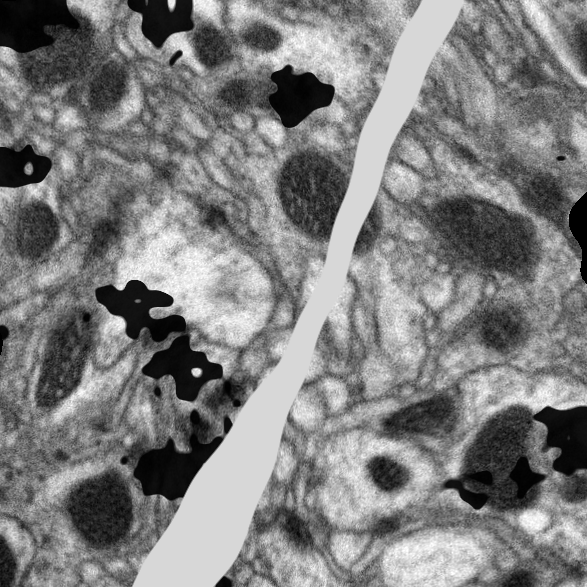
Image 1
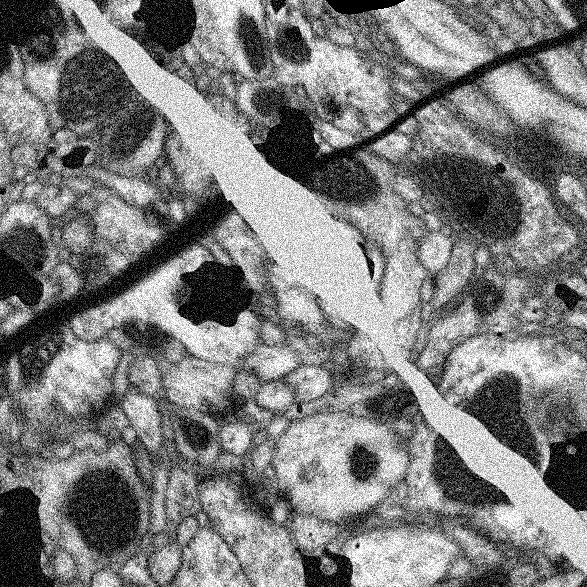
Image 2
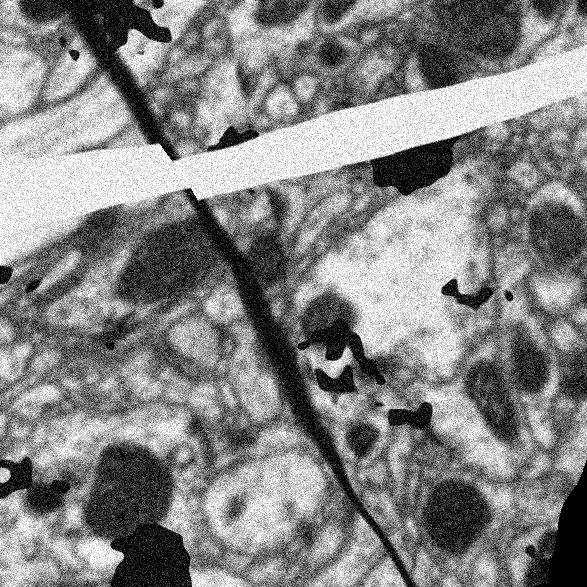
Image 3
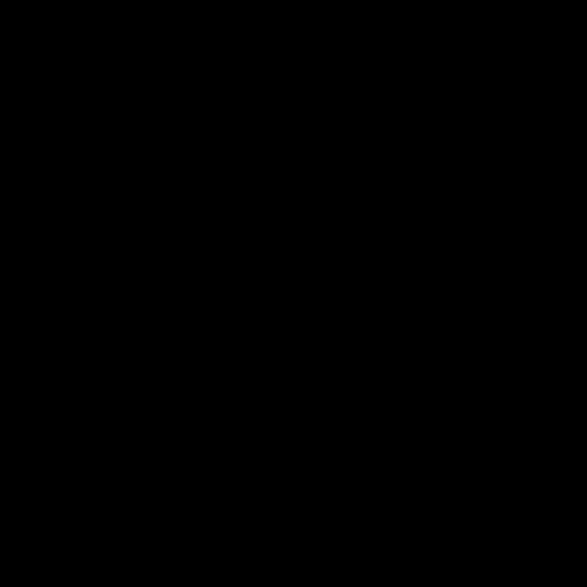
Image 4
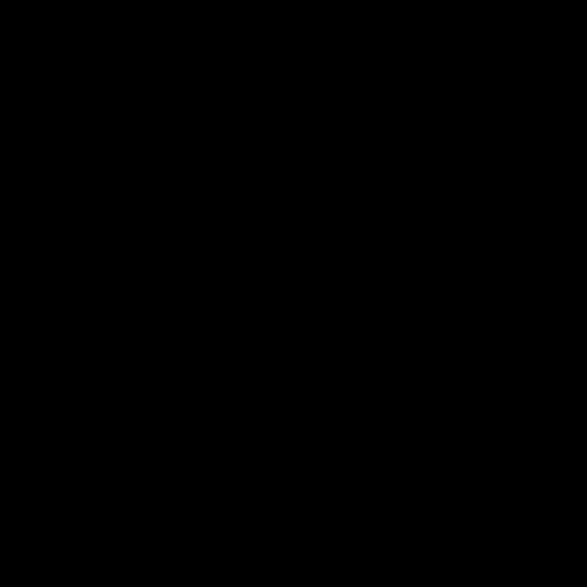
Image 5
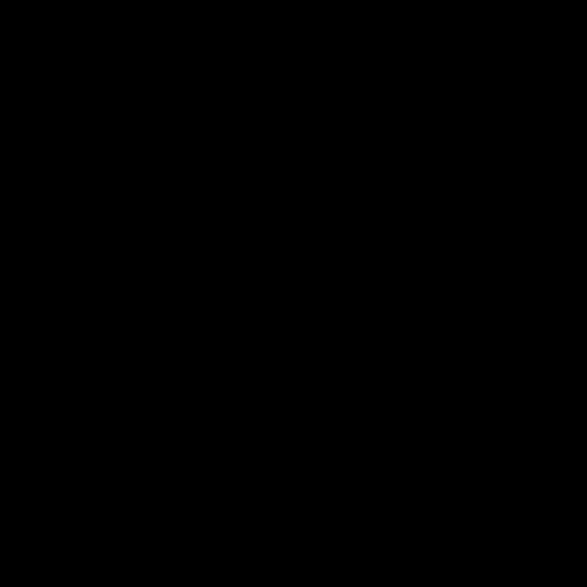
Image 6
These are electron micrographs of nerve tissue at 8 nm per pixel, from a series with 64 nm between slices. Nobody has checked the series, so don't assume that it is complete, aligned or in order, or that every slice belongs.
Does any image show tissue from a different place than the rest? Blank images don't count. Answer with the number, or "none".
none

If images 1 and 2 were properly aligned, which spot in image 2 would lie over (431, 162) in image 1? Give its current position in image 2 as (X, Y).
(421, 126)

